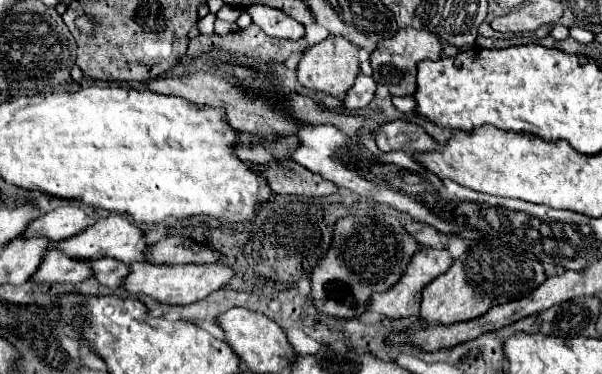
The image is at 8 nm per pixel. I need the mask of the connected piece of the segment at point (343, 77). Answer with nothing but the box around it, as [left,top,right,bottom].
[296,35,360,97]

